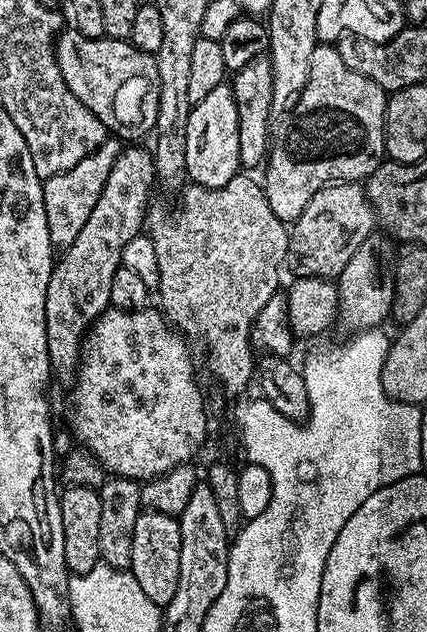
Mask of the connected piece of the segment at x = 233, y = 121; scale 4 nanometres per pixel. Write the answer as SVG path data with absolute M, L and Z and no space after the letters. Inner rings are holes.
M230 85L213 88L205 100L194 103L189 112L189 128L185 128L185 168L194 185L216 190L240 173L241 156L237 140L237 100Z

